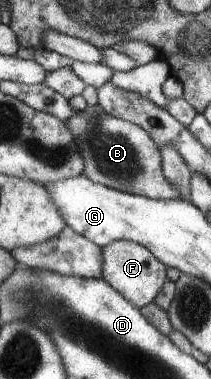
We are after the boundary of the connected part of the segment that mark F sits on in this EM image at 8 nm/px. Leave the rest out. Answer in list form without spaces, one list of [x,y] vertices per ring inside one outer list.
[[[117,239],[101,248],[104,257],[102,278],[127,300],[132,301],[138,309],[152,303],[160,294],[161,287],[168,282],[166,275],[168,266],[144,245],[127,239]]]

